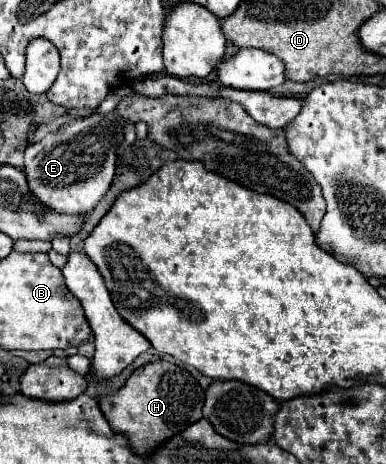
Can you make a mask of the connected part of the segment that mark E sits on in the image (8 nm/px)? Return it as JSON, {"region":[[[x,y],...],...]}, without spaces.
{"region":[[[117,110],[105,116],[93,112],[87,118],[73,120],[57,132],[47,134],[41,142],[27,146],[23,170],[27,174],[29,192],[57,214],[87,216],[113,182],[117,160],[115,150],[123,140],[123,124],[125,120]]]}

